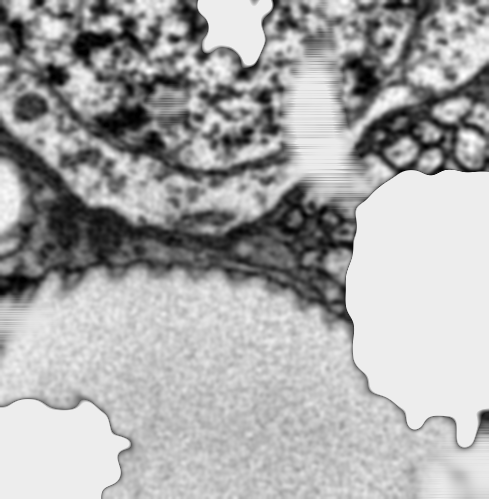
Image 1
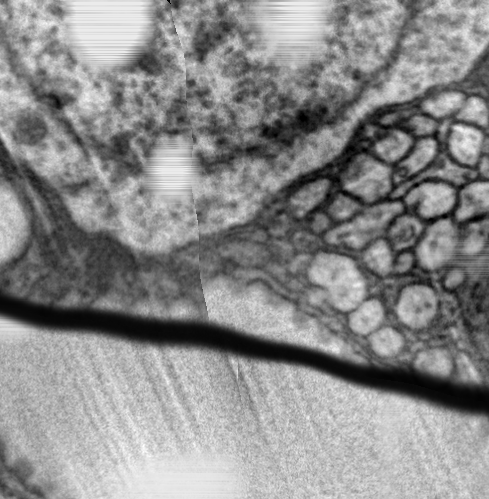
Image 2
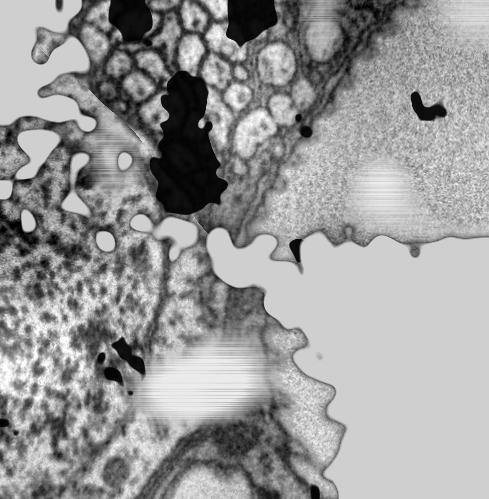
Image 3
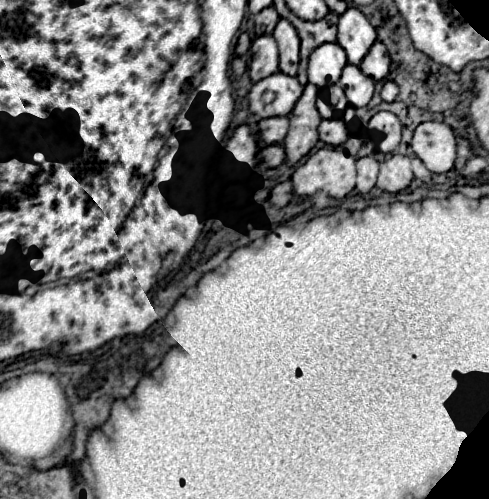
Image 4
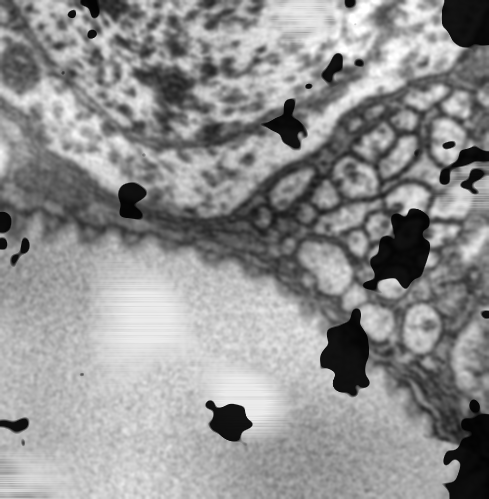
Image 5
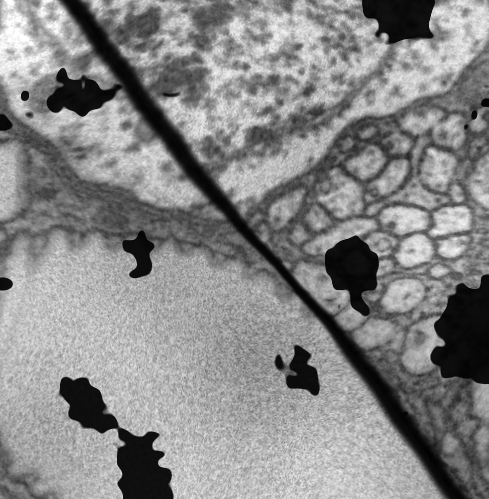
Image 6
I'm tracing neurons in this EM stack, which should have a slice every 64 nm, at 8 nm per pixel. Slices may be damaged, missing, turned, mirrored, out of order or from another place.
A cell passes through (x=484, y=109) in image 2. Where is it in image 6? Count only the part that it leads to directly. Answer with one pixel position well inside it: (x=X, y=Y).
(x=450, y=132)

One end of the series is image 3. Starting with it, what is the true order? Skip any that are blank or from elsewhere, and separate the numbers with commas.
3, 1, 2, 6, 4, 5

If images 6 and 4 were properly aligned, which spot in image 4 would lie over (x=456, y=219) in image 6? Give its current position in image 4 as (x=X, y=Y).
(x=358, y=29)

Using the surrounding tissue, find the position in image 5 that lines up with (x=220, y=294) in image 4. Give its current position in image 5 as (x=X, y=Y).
(x=183, y=269)

